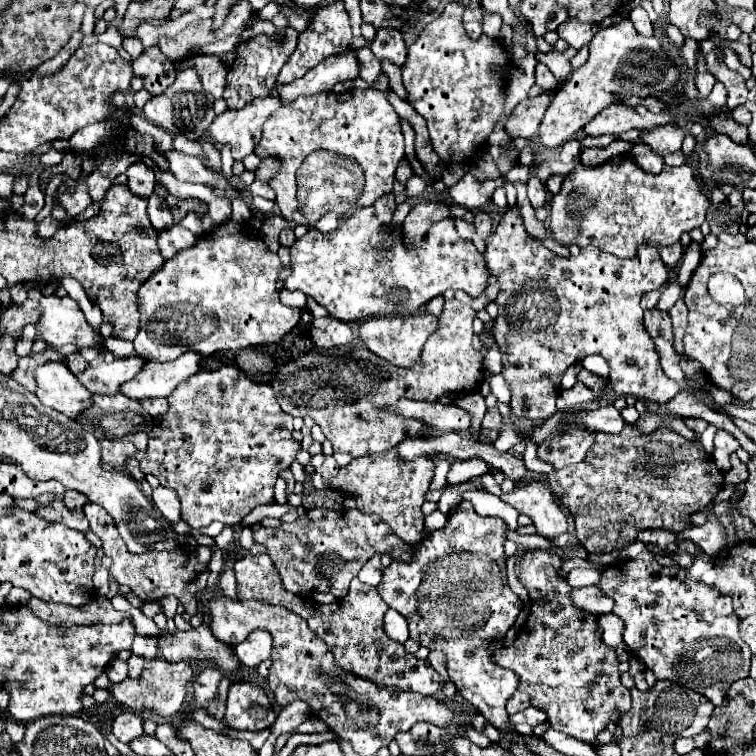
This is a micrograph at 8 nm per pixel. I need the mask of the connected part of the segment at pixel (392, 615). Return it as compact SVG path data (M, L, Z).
M388 610L386 618L384 618L384 632L386 632L388 638L394 638L396 642L404 644L408 640L408 622L406 622L406 618L396 610Z

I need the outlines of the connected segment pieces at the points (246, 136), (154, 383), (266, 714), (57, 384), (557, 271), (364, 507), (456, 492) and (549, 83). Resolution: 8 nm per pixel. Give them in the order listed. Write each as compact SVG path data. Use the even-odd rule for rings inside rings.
M268 96L246 104L242 110L226 110L210 124L210 140L232 146L234 160L244 160L254 152L256 140L262 134L262 124L276 108L280 108L280 100L276 96Z
M186 352L174 362L164 362L164 364L150 360L136 378L120 384L120 394L132 400L170 396L180 382L188 380L200 368L202 368L202 356L196 352Z
M238 682L230 686L224 720L234 730L264 730L276 722L276 712L258 684Z
M62 362L40 364L34 378L38 384L38 400L70 418L78 418L92 404L92 392L88 392Z
M514 206L500 216L500 224L488 236L484 258L490 272L500 282L500 294L496 298L500 310L494 334L498 346L506 354L502 356L502 376L512 390L510 408L514 416L528 420L548 418L556 410L562 374L590 354L600 354L610 364L610 384L620 394L632 394L650 402L666 404L680 392L680 384L670 380L660 366L660 354L644 330L644 310L640 308L642 296L662 288L668 280L668 268L656 248L642 244L636 258L618 258L589 245L581 249L578 256L560 258L526 232L520 206Z
M394 450L382 454L366 454L364 458L356 458L348 466L340 468L338 476L330 482L330 486L354 494L360 512L380 516L380 520L384 520L400 540L404 540L406 544L416 544L422 530L420 506L424 504L424 496L434 476L434 468L436 464L430 458L402 462Z
M464 482L464 484L448 484L442 492L442 498L438 500L438 510L442 514L448 516L448 512L452 512L452 508L456 508L456 504L460 504L464 500L464 492L468 490L476 490L476 486L472 482Z
M544 64L536 66L536 84L542 86L544 90L552 90L556 86L556 78L548 70L548 66L544 66Z

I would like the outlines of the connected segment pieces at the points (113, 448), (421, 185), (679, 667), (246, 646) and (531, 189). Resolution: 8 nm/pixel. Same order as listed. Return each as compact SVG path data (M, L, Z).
M124 438L102 440L100 446L102 446L102 460L104 460L106 464L114 466L114 468L124 466L126 460L132 458L132 456L138 452L138 448L136 448L132 442L124 440Z
M412 176L408 182L406 182L406 196L408 198L416 198L422 194L422 190L426 188L426 182L420 178L420 176Z
M640 554L634 560L622 560L606 566L596 586L604 592L604 596L614 600L612 612L624 620L624 644L648 670L654 672L658 680L672 680L686 688L694 688L714 706L720 706L730 684L748 676L752 652L738 634L740 620L732 610L732 600L720 596L714 586L692 578L688 570L678 566L674 578L674 574L654 562L652 556Z
M256 630L244 642L236 644L234 650L244 666L258 668L258 664L272 656L272 636L264 630Z
M538 178L528 180L528 198L530 198L530 204L532 204L534 210L548 204L548 192Z

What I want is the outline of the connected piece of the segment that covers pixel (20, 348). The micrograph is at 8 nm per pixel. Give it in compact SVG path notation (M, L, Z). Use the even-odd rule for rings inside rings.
M28 324L24 326L22 329L22 335L18 340L18 344L16 344L16 354L18 356L22 356L22 358L28 358L28 356L32 356L32 344L34 344L34 340L30 340L30 338L26 338L26 329L30 329L28 327L35 327L34 324Z

